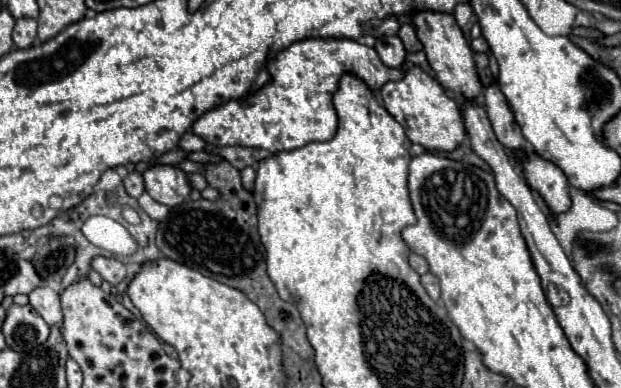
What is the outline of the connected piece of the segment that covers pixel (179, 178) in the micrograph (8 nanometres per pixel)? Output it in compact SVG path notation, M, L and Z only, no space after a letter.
M154 165L144 171L146 193L168 207L176 207L190 197L188 175L174 165Z

